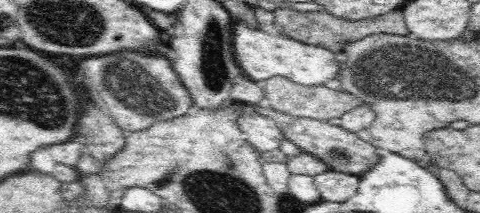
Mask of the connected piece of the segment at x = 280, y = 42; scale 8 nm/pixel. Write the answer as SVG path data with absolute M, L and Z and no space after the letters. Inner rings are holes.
M233 21L231 40L235 64L242 75L252 82L284 77L302 86L323 85L325 81L337 77L339 67L345 64L327 49L294 41L271 29L248 28L241 21Z

